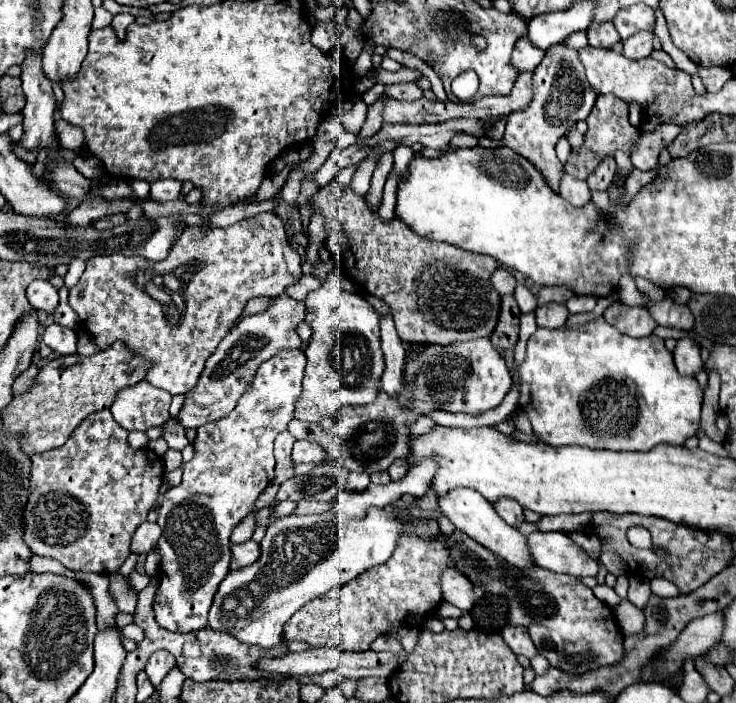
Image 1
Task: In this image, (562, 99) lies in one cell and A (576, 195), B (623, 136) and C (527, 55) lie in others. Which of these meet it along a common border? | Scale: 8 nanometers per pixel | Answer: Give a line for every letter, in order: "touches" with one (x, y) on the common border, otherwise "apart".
A: touches (559, 180)
B: touches (592, 107)
C: touches (540, 61)

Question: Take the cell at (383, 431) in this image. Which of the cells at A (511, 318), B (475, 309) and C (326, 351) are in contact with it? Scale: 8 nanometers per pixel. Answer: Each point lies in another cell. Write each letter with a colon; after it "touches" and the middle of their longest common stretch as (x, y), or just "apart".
A: touches (494, 345)
B: touches (446, 344)
C: touches (337, 410)

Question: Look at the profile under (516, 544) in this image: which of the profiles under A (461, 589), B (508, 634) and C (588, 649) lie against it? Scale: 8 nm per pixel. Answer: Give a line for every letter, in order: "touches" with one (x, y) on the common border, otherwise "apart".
A: apart
B: apart
C: touches (494, 552)

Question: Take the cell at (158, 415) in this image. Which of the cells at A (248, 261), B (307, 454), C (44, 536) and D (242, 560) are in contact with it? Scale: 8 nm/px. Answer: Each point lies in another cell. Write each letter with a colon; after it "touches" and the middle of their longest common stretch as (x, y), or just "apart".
A: touches (157, 386)
B: apart
C: touches (116, 421)
D: apart

